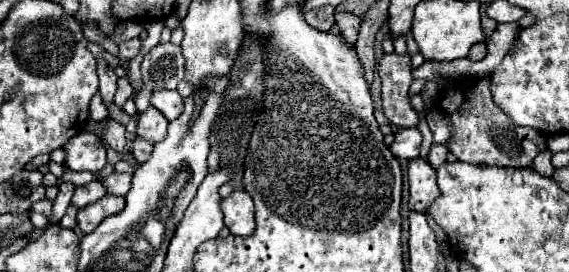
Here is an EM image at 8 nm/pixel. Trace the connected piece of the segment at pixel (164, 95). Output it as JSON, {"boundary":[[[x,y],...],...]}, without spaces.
{"boundary":[[[161,90],[153,92],[151,106],[155,106],[167,120],[175,120],[183,112],[183,98],[177,90]]]}

